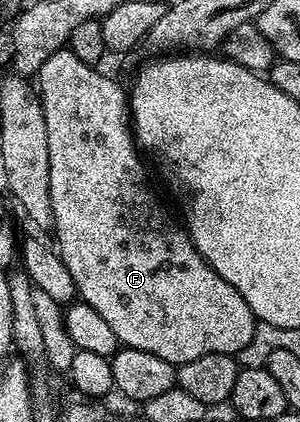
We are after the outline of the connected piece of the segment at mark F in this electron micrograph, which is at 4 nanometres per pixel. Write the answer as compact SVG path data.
M68 47L55 51L43 63L39 74L39 96L43 115L47 123L47 151L49 152L49 182L51 183L51 211L53 212L52 232L57 233L56 252L61 254L67 271L71 271L71 279L77 284L77 297L85 301L111 326L115 331L118 342L124 348L138 349L139 351L151 351L151 355L159 355L159 359L167 359L172 365L191 363L191 359L199 359L199 355L211 355L212 353L228 353L237 355L252 341L255 335L258 320L253 316L251 307L247 307L247 299L227 283L214 269L199 255L199 251L193 245L188 232L180 224L177 225L161 210L155 194L149 190L145 182L145 165L141 162L142 154L134 138L131 128L131 114L127 100L126 90L120 89L105 73L100 73L100 68L83 63L79 55L75 55Z

